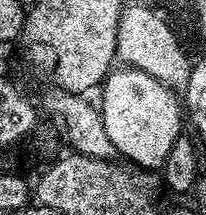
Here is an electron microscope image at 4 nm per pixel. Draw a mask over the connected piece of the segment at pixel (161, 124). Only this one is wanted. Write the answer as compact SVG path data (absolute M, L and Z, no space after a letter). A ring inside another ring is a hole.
M125 66L112 70L101 84L102 91L101 114L105 133L109 133L109 141L113 141L116 152L124 155L122 158L136 168L162 168L169 157L169 149L173 149L173 141L185 131L185 107L180 96L157 81L157 77L149 77L149 73L136 67Z

